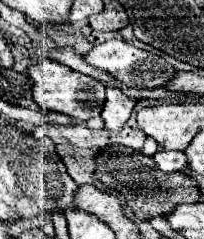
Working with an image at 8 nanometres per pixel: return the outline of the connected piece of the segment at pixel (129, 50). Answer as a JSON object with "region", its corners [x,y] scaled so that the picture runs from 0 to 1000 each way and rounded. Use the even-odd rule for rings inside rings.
{"region":[[[608,163],[520,172],[412,230],[441,272],[529,297],[637,364],[784,364],[814,347],[814,305],[706,280],[725,238],[735,222],[706,222],[706,205],[618,180]]]}

